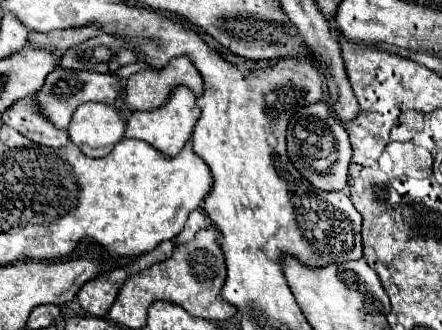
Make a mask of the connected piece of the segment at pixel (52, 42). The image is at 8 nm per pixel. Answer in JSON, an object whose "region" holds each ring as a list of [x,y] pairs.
{"region":[[[87,24],[87,26],[79,26],[79,28],[69,28],[69,30],[53,30],[47,34],[39,34],[39,32],[31,32],[29,34],[29,42],[35,48],[51,48],[51,50],[69,50],[93,36],[99,36],[103,30],[95,24]]]}

